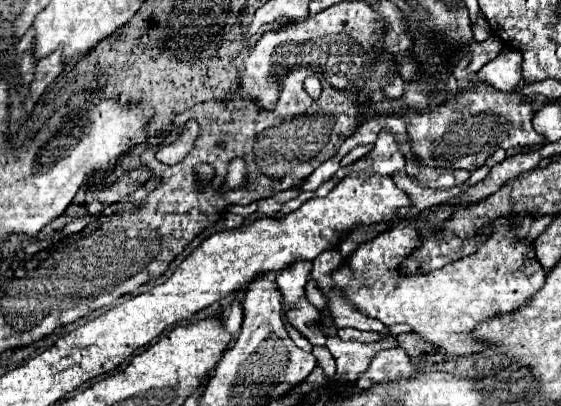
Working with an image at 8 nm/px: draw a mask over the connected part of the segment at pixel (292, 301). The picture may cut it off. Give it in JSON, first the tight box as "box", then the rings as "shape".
{"box":[277,260,327,346],"shape":[[[299,260],[293,266],[277,272],[277,288],[283,298],[283,310],[287,316],[287,322],[293,324],[297,332],[301,332],[313,346],[325,346],[327,338],[323,332],[315,334],[309,324],[319,322],[319,310],[309,304],[305,298],[305,284],[309,280],[311,262]]]}

